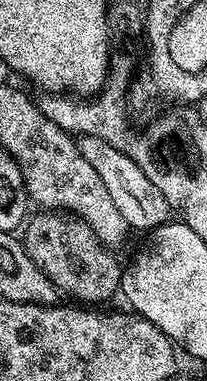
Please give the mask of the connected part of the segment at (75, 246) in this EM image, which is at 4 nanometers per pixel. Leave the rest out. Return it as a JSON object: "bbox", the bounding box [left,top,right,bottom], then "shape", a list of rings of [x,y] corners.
{"bbox":[23,213,122,305],"shape":[[[37,213],[37,215],[28,220],[24,224],[23,242],[25,244],[26,253],[28,253],[35,265],[39,267],[52,281],[54,286],[62,296],[70,295],[70,300],[76,301],[81,305],[101,305],[104,299],[115,296],[121,289],[121,273],[122,264],[117,264],[117,259],[112,250],[102,247],[97,242],[95,233],[91,233],[91,229],[87,224],[81,222],[80,219],[72,218],[64,213]]]}

